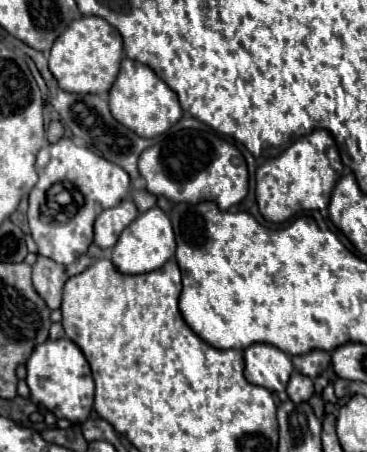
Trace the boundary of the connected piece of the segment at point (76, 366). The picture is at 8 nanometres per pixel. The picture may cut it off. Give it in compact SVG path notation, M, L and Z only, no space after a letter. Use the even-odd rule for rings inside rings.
M67 336L59 340L47 338L39 344L31 358L27 360L27 384L31 388L31 402L37 406L45 406L57 418L67 418L71 422L85 422L93 408L93 378L89 364L81 352L81 348L69 340ZM39 380L45 380L43 386Z

